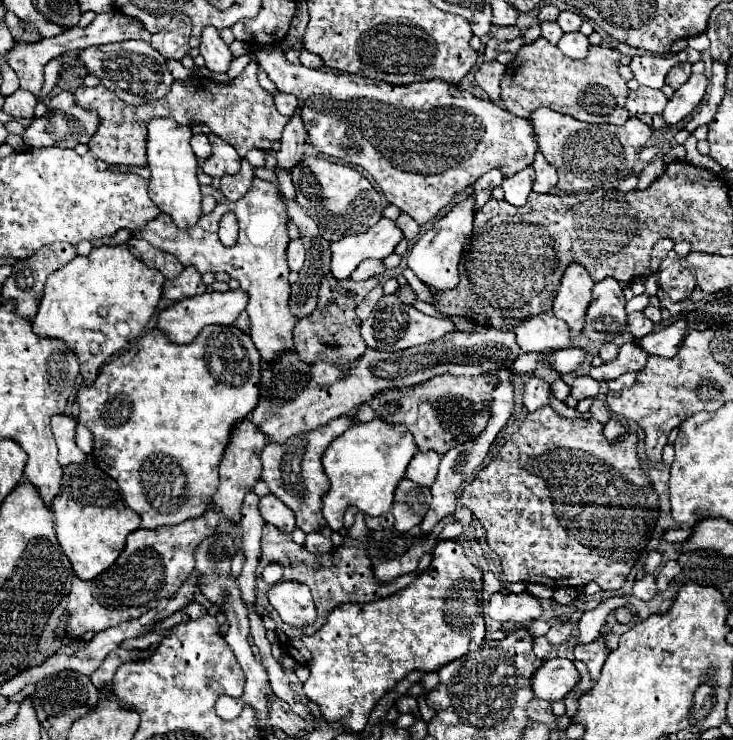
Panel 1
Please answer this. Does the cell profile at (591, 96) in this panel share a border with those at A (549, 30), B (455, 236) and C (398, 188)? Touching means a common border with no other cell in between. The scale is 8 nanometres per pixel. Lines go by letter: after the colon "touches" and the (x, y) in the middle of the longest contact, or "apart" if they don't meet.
A: touches (548, 40)
B: apart
C: touches (512, 112)

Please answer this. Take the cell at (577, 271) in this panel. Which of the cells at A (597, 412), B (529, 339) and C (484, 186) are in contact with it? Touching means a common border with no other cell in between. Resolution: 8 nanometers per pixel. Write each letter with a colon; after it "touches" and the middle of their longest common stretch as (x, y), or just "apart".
A: apart
B: touches (564, 321)
C: apart

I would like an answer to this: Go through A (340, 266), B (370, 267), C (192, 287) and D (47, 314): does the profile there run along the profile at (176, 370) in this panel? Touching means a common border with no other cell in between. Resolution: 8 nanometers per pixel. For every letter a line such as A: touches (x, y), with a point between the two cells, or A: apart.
A: apart
B: apart
C: apart
D: touches (96, 378)

